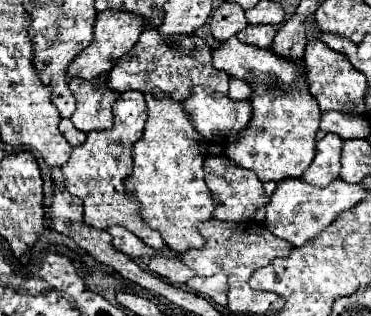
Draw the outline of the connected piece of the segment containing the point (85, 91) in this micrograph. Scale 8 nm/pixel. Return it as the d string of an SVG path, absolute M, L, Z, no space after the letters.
M101 75L93 81L71 79L69 89L77 103L77 111L71 115L71 121L83 133L111 129L111 107L117 101L119 93L107 89L105 79L107 75Z

